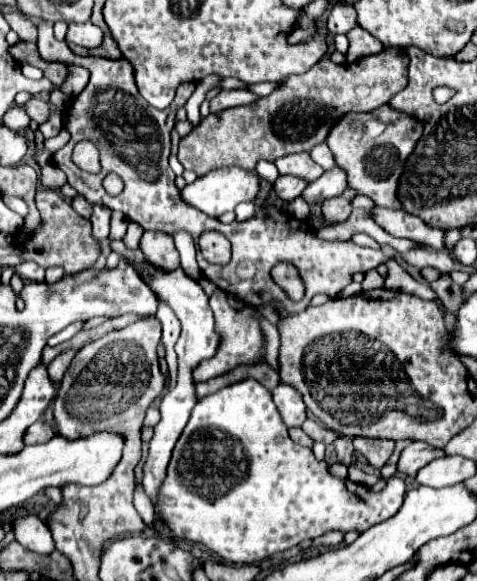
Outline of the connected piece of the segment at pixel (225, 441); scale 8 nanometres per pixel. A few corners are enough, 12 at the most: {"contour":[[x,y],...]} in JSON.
{"contour":[[243,379],[195,405],[159,491],[175,537],[257,563],[399,511],[289,439]]}

